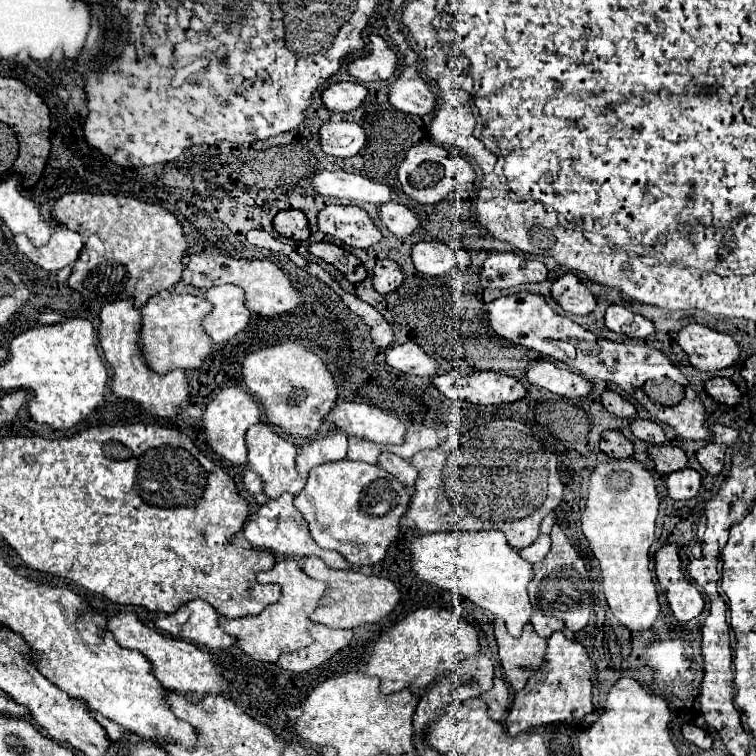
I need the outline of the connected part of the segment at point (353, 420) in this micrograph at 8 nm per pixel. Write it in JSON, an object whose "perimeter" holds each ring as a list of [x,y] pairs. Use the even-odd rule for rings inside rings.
{"perimeter":[[[342,401],[326,415],[326,421],[346,431],[348,435],[358,435],[366,441],[374,441],[380,445],[402,443],[406,435],[404,421],[366,401],[364,403]]]}

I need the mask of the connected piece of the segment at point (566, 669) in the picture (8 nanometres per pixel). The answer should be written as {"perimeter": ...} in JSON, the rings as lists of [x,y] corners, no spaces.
{"perimeter":[[[554,633],[548,639],[548,651],[544,663],[546,665],[542,667],[542,671],[538,671],[532,679],[528,679],[526,687],[514,695],[506,719],[506,729],[510,735],[518,735],[522,731],[546,723],[584,719],[588,713],[594,711],[592,681],[590,681],[592,661],[586,647],[580,641],[568,639],[564,633]]]}

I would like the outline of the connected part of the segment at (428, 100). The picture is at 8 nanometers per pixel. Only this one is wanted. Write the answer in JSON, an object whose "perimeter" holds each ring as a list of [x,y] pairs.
{"perimeter":[[[406,65],[402,75],[390,85],[390,103],[404,113],[410,115],[426,115],[436,107],[436,93],[432,87],[420,77],[418,65]]]}

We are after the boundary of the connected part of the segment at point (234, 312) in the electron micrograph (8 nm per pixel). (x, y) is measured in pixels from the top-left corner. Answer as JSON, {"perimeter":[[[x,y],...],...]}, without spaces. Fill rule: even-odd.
{"perimeter":[[[218,285],[206,291],[206,299],[214,305],[212,313],[204,319],[204,329],[214,343],[224,343],[244,331],[252,313],[244,303],[244,289],[236,285]]]}

